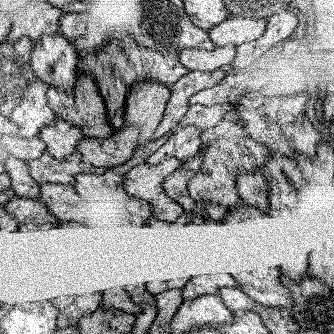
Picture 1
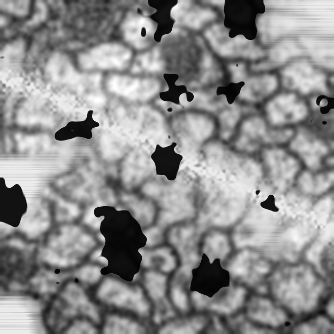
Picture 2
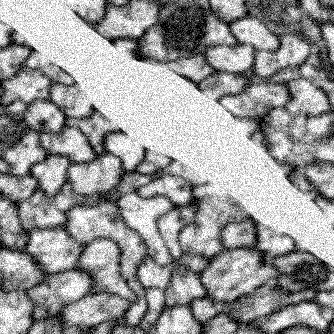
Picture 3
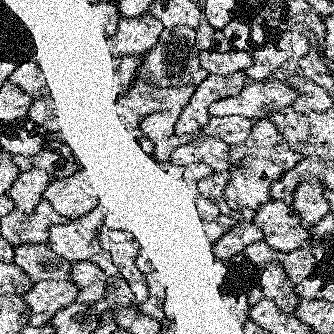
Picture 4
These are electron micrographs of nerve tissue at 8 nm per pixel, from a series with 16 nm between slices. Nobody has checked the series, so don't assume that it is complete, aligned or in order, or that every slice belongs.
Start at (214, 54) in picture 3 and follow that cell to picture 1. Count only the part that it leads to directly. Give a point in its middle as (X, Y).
(200, 60)

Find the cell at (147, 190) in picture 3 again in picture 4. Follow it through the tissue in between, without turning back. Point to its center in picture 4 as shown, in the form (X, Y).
(209, 150)

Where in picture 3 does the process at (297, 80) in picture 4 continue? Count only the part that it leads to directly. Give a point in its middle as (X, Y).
(309, 99)

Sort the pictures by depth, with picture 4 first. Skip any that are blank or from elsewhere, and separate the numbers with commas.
4, 2, 1, 3

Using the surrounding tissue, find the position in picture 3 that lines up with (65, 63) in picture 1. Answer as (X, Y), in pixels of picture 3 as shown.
(55, 120)

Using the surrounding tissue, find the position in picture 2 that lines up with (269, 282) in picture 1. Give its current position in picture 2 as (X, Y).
(56, 246)

